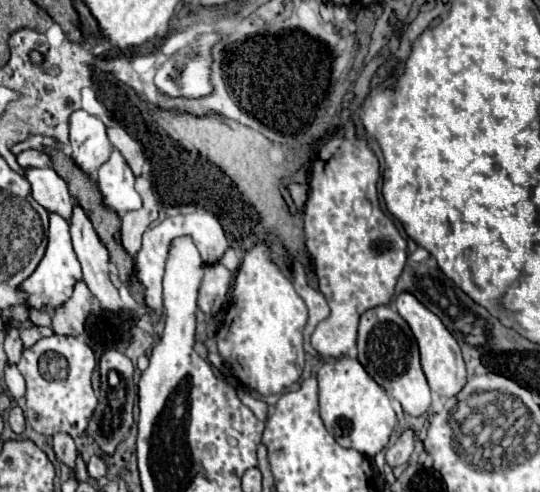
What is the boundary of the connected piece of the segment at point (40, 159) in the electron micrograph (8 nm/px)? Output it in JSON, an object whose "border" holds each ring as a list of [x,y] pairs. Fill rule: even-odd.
{"border":[[[26,149],[18,155],[18,163],[20,167],[50,167],[50,155],[46,151],[40,149]]]}

